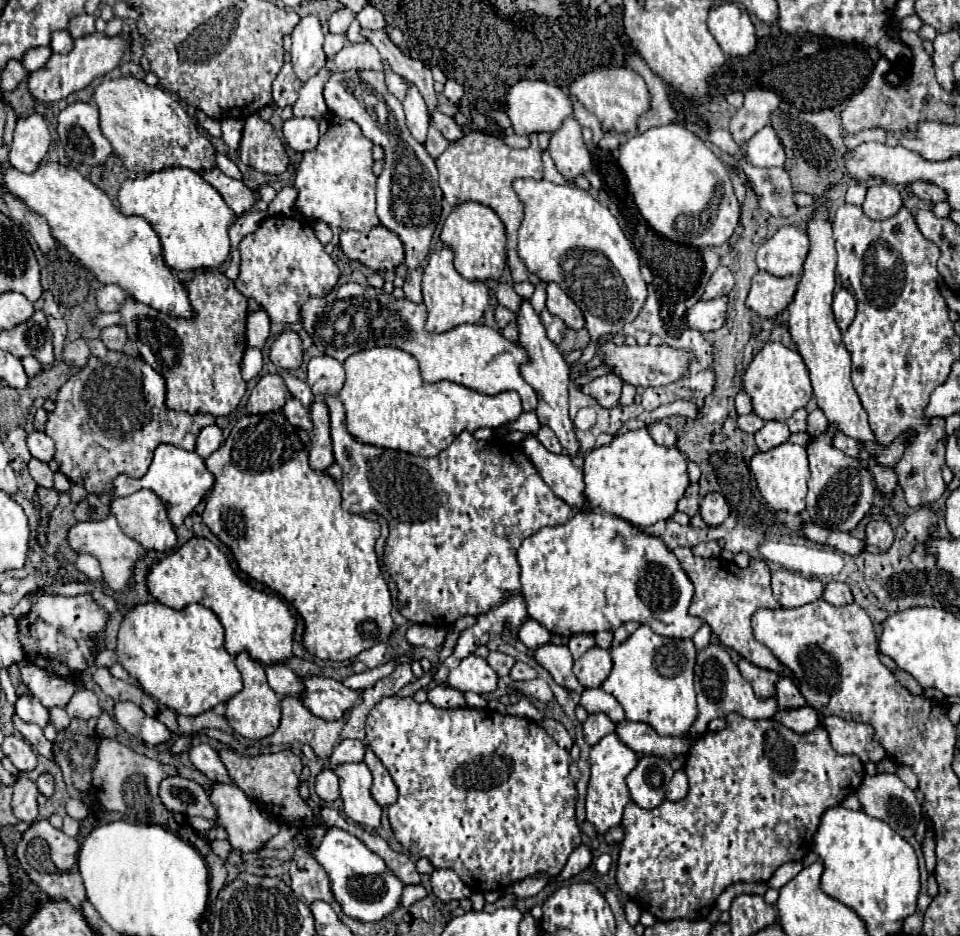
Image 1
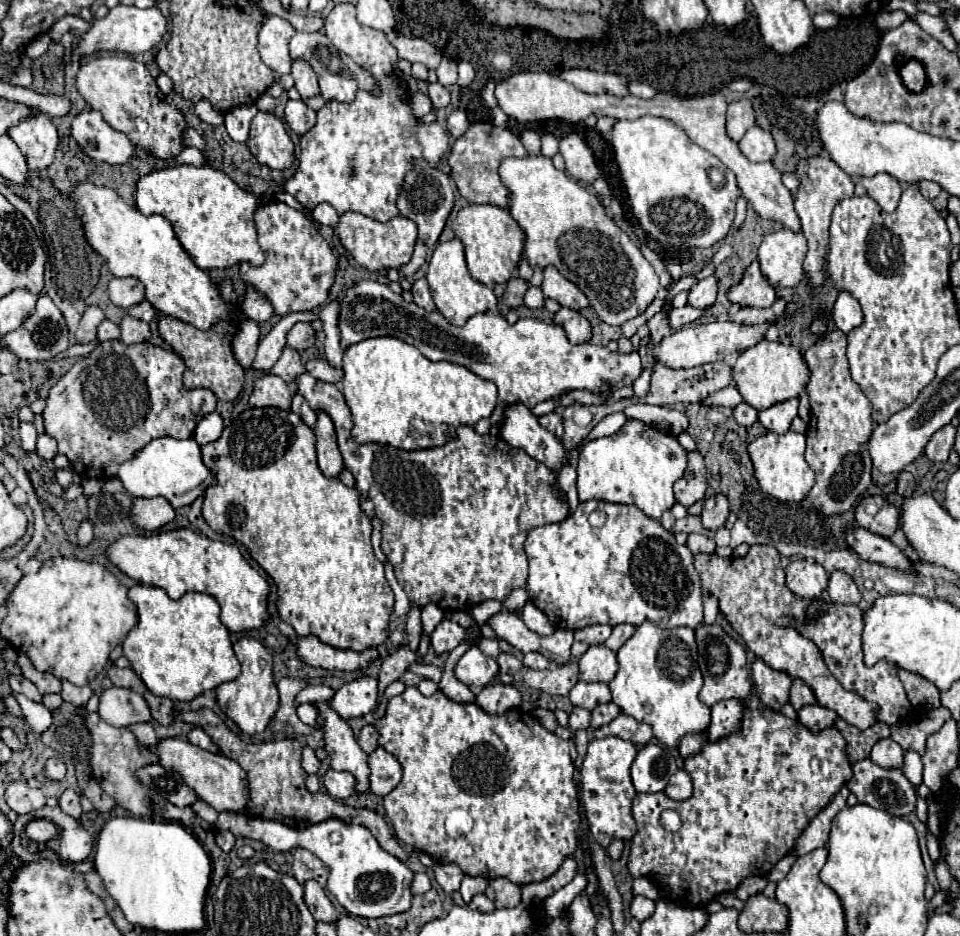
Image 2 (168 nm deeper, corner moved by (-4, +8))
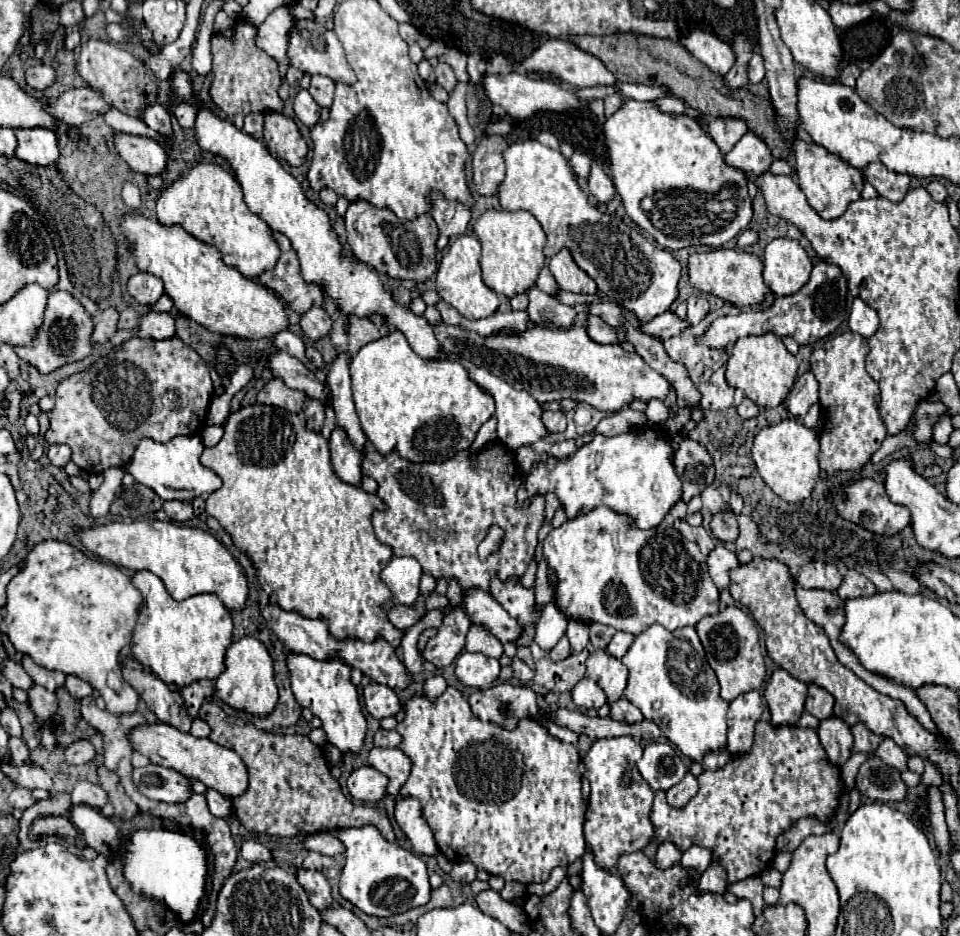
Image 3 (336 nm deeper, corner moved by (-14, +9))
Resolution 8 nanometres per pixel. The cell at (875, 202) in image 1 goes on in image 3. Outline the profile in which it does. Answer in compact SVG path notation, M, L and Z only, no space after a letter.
M868 163L862 169L862 175L882 197L890 201L902 201L910 185L910 175L888 171L882 163Z

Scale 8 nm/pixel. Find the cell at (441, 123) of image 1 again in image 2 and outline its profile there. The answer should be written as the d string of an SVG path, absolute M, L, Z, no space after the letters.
M440 82L428 84L428 96L432 100L434 110L442 110L442 108L446 108L450 104L450 94L448 94L448 90Z

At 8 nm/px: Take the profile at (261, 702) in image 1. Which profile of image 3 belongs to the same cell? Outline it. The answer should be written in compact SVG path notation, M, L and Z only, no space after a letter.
M242 637L234 641L226 649L226 669L216 679L216 695L230 707L252 713L252 715L268 715L278 701L278 687L274 681L272 657L268 655L266 647L256 641L254 637Z

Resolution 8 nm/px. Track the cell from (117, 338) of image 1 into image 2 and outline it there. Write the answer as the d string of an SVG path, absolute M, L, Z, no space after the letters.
M124 316L122 322L120 322L120 340L124 344L136 344L136 342L146 342L148 336L150 336L150 328L146 322L142 320L136 320L136 318L130 318L130 316Z

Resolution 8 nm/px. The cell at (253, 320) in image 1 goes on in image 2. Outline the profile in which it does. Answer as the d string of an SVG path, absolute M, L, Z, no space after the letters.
M246 320L240 324L240 332L236 334L236 340L232 342L232 350L236 352L236 360L240 360L240 364L244 368L250 368L258 350L258 342L260 342L260 326L254 320Z

